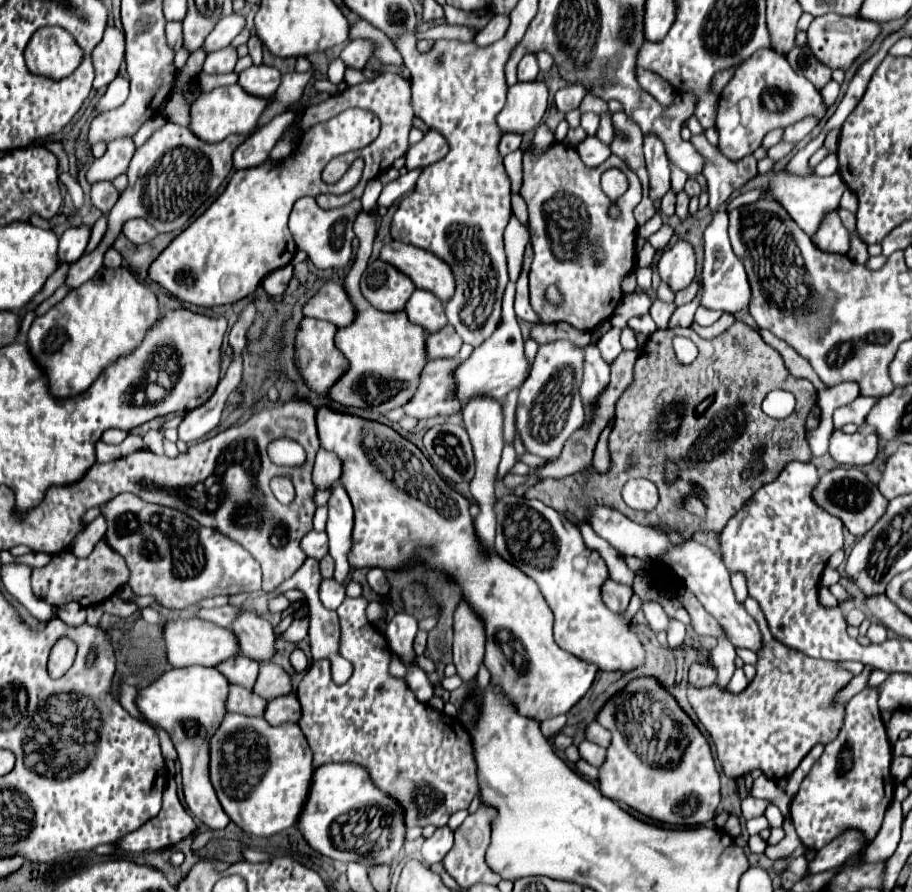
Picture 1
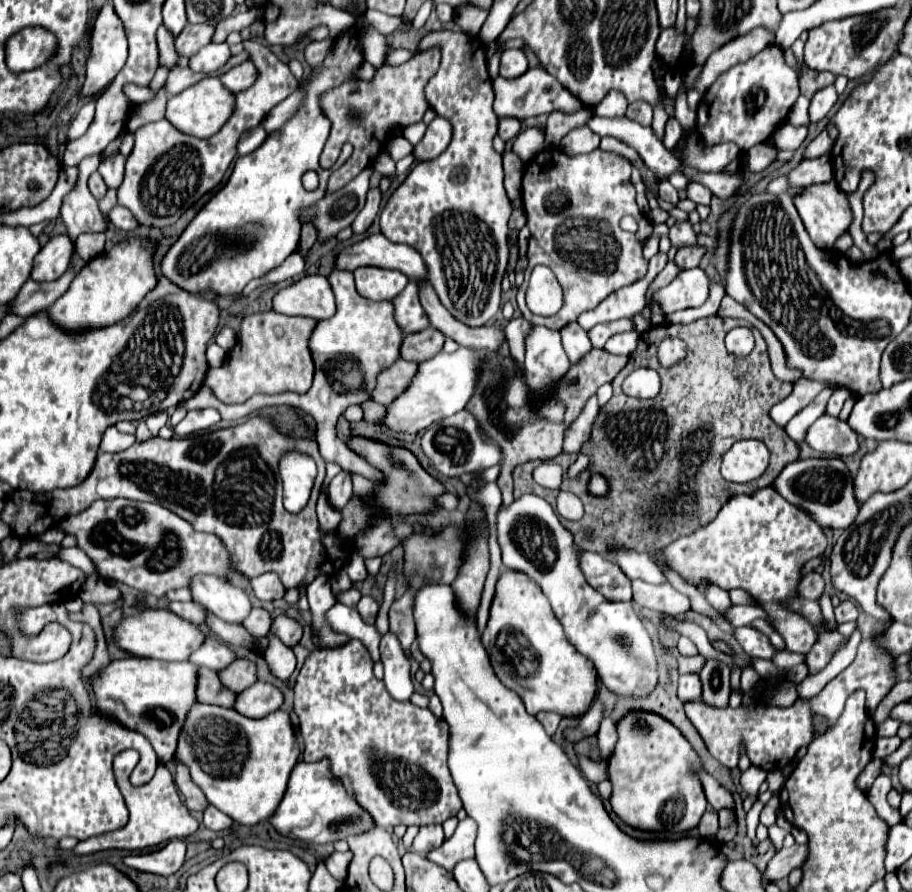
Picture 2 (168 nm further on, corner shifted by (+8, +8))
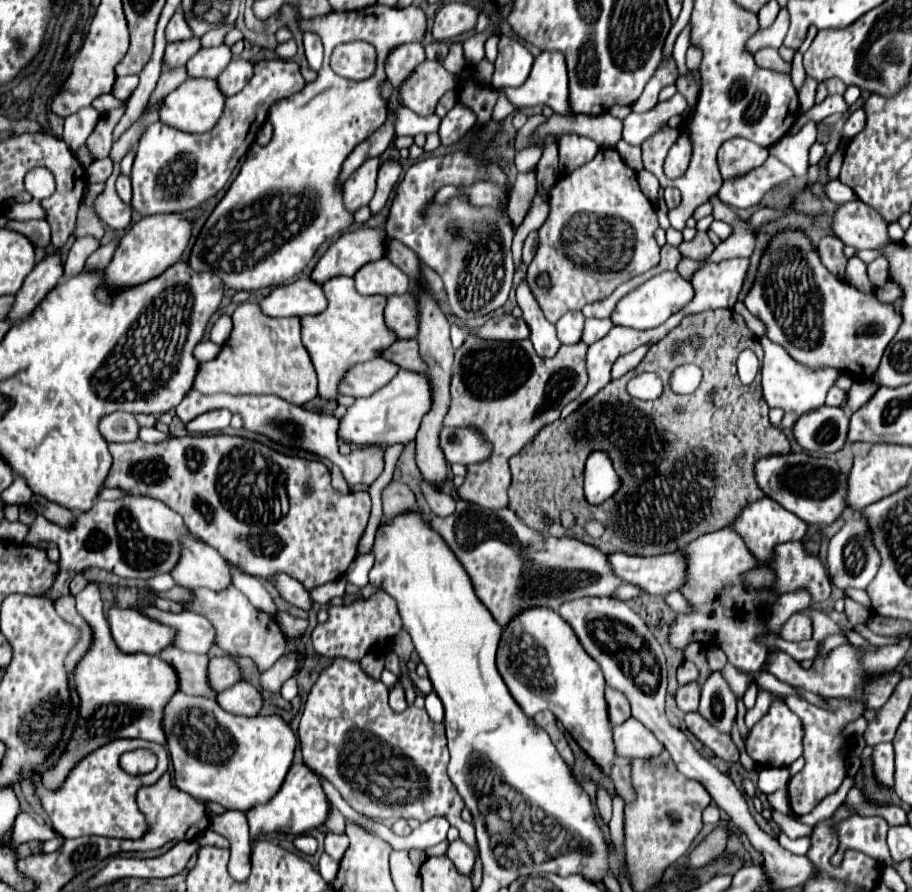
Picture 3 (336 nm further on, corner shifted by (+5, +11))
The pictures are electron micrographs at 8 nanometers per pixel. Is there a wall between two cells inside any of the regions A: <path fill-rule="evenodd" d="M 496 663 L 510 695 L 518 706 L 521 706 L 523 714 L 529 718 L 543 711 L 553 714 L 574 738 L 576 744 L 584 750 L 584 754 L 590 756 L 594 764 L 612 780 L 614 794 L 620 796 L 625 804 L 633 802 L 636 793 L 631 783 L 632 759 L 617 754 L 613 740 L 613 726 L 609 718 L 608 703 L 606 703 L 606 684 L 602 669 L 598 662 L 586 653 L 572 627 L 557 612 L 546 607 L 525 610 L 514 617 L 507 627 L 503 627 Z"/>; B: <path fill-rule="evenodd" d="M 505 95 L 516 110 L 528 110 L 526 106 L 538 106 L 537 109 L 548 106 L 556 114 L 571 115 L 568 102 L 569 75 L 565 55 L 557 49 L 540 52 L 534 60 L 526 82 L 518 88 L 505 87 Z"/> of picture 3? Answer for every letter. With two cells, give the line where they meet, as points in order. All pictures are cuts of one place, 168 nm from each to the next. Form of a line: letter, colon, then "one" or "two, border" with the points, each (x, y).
A: one
B: one

